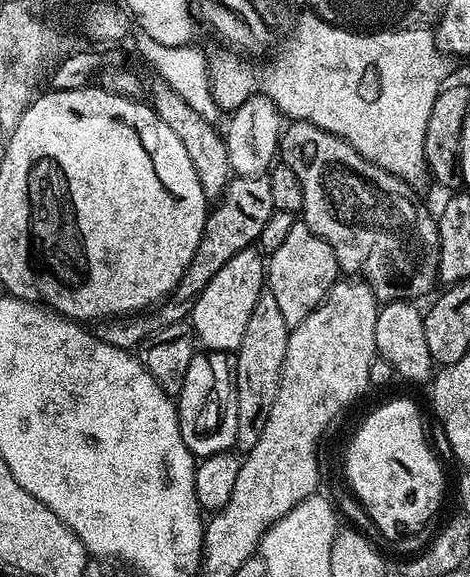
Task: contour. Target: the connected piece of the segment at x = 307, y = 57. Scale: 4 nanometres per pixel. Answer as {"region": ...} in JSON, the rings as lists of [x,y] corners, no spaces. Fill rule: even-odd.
{"region":[[[304,24],[293,26],[291,32],[291,36],[286,40],[286,45],[282,48],[282,53],[278,56],[280,62],[262,76],[261,95],[269,98],[278,107],[283,117],[289,118],[291,121],[309,120],[310,123],[320,126],[326,132],[344,138],[363,158],[372,161],[376,167],[390,172],[393,176],[397,176],[399,180],[411,186],[417,185],[417,180],[422,175],[425,177],[428,172],[426,155],[424,154],[424,134],[428,130],[428,114],[432,114],[432,106],[444,87],[442,79],[450,72],[451,57],[444,54],[442,49],[438,47],[435,33],[429,28],[424,28],[417,30],[415,34],[376,36],[369,40],[368,38],[342,36],[334,33],[333,30],[320,30],[320,28],[312,28],[312,26],[304,26]]]}

